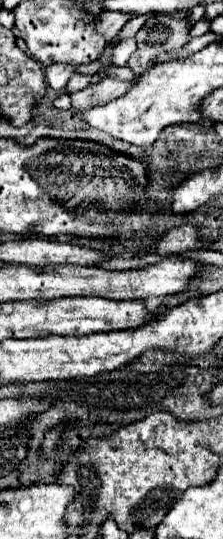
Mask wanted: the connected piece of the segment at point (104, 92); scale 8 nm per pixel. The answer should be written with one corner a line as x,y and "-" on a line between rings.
107,77
97,85
89,85
83,91
73,93
71,95
71,109
77,113
83,113
85,109
91,109
95,105
105,105
105,103
121,97
123,93
127,93
127,89
131,85
133,85
131,81
125,83
125,81
119,81
115,77

